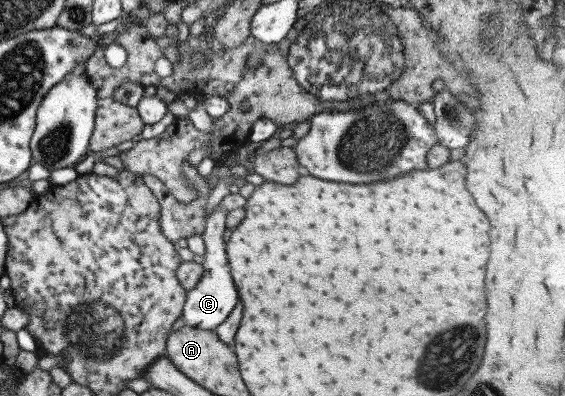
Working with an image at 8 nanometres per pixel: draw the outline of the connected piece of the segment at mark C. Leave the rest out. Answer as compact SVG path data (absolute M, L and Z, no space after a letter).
M216 206L212 215L207 218L206 231L201 235L204 244L206 244L206 251L203 254L204 262L201 264L203 269L202 277L200 277L200 281L196 286L191 290L187 290L186 301L181 315L185 325L190 327L215 330L222 321L226 321L226 317L230 315L230 311L238 303L238 293L236 293L236 287L234 287L232 277L230 277L230 267L228 267L225 243L222 238L222 234L226 231L227 213L225 207Z

